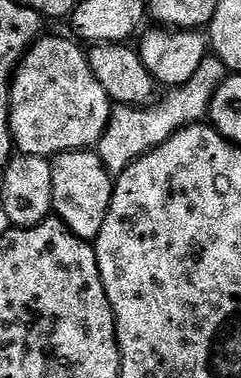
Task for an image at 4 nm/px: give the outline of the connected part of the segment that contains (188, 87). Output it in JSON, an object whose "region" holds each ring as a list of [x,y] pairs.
{"region":[[[208,56],[200,64],[196,76],[183,86],[173,87],[167,98],[159,97],[153,104],[145,106],[115,105],[110,112],[108,128],[98,142],[96,153],[110,171],[111,175],[123,174],[137,158],[143,158],[152,152],[164,140],[168,140],[177,130],[184,126],[201,123],[209,115],[210,101],[224,77],[224,67],[219,58]]]}

